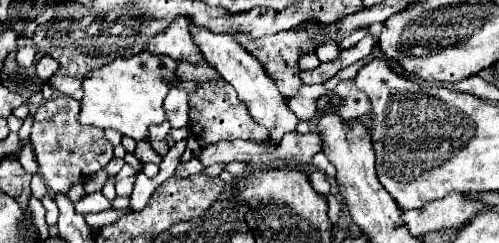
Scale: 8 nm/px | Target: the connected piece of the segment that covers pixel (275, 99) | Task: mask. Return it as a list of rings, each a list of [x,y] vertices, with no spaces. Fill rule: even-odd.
[[[189,22],[189,30],[193,36],[193,42],[199,46],[207,64],[213,66],[219,72],[219,76],[235,88],[239,100],[249,108],[249,114],[253,116],[253,120],[259,122],[261,126],[267,126],[273,142],[281,142],[285,132],[295,132],[299,118],[283,102],[281,92],[277,90],[275,82],[265,74],[263,64],[257,58],[253,58],[239,42],[235,42],[231,34],[215,34],[203,26],[193,26],[193,22]]]

